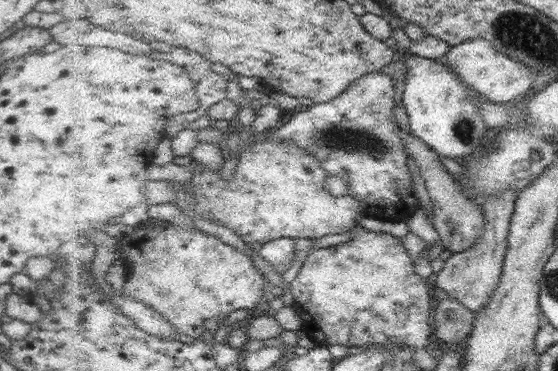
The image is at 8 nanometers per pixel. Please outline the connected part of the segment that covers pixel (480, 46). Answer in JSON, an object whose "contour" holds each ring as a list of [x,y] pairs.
{"contour":[[[486,38],[471,39],[452,47],[445,60],[469,86],[472,86],[475,93],[497,103],[511,102],[513,98],[525,94],[538,75],[530,66],[525,66],[517,59],[501,52]]]}

